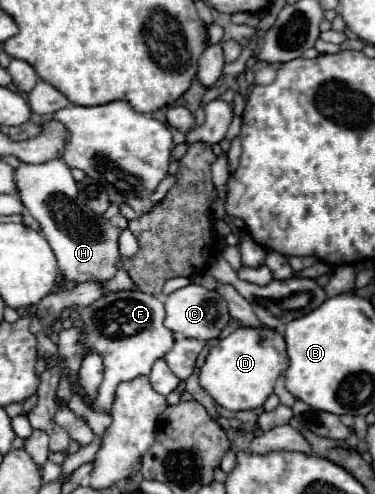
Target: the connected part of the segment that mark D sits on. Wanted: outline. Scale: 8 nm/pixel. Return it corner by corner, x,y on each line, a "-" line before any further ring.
238,328
222,338
200,368
202,388
226,410
254,410
266,402
276,378
288,368
284,336
272,328

